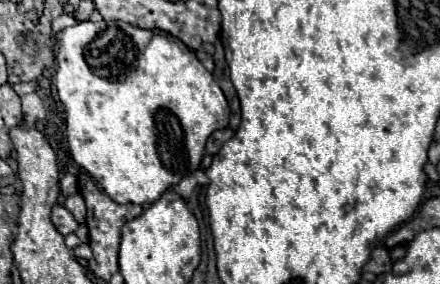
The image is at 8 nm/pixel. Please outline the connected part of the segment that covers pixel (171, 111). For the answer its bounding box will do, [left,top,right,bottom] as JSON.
[55,20,230,204]

